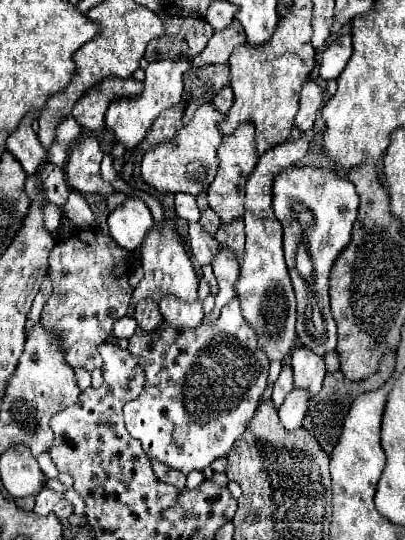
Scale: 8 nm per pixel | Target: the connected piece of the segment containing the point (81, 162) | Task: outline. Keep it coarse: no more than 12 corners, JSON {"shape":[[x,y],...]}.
{"shape":[[82,136],[66,162],[68,184],[108,198],[114,188],[100,176],[102,150]]}

